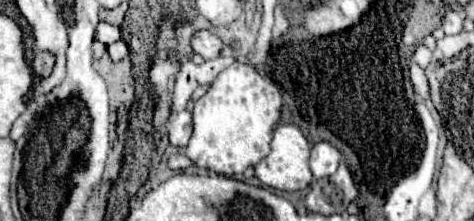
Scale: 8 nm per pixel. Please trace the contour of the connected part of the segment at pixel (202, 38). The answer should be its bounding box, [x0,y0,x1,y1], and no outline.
[192,31,222,59]

